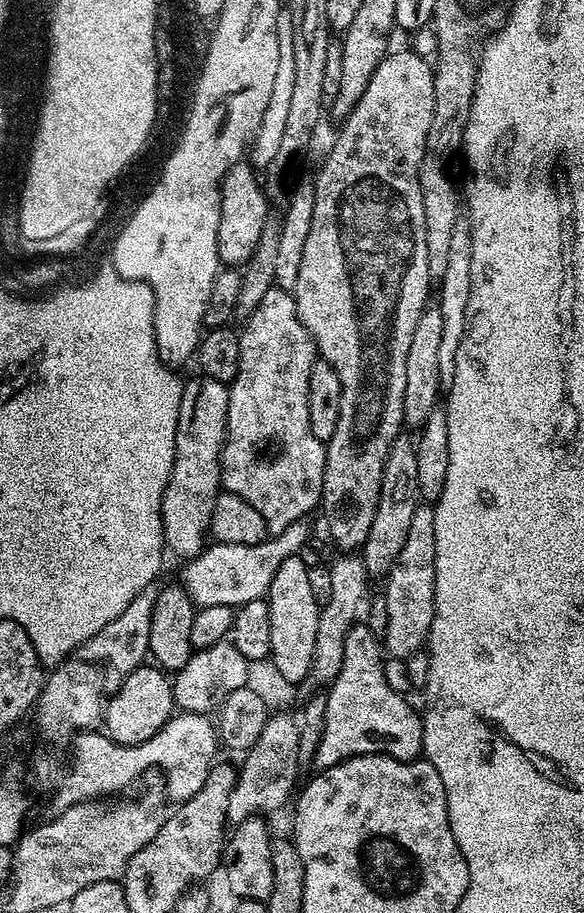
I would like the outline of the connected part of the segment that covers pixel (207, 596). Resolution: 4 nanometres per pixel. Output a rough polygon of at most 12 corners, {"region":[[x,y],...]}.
{"region":[[304,520],[242,546],[212,542],[184,568],[200,608],[263,600],[308,540]]}

